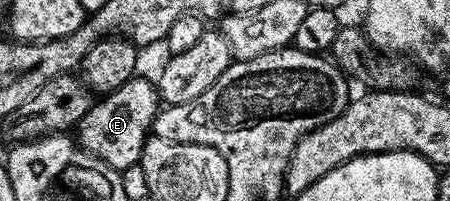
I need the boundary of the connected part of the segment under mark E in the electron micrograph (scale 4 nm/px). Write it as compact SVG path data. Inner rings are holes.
M134 75L130 81L124 81L121 86L113 93L106 93L100 99L94 100L91 111L83 115L83 119L75 127L75 137L81 148L88 150L93 156L104 161L118 171L130 169L131 166L138 164L141 159L141 152L144 143L151 136L153 121L159 112L159 98L157 86L152 80L149 81L142 75Z

